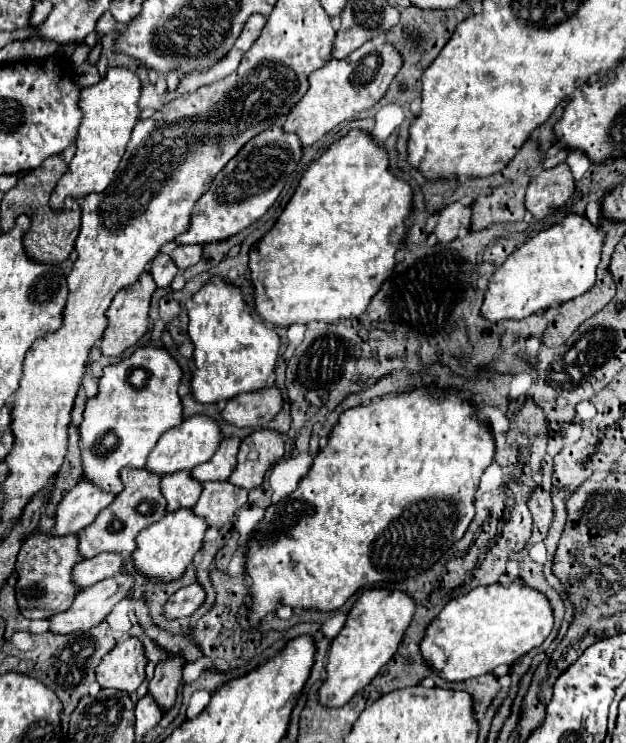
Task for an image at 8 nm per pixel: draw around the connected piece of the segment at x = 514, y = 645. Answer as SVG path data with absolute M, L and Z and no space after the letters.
M500 584L478 586L462 596L456 596L456 600L450 600L446 608L442 608L442 612L426 626L426 636L422 638L420 644L422 658L426 660L426 664L430 664L430 668L440 678L448 682L460 682L474 676L490 674L500 664L510 666L516 658L540 646L550 634L552 626L554 626L552 608L548 604L548 598L542 592L532 590L524 584L512 584L510 588L504 588Z

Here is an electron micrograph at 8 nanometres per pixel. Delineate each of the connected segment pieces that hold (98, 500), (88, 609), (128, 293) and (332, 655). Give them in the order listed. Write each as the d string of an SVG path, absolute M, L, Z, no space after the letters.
M80 480L58 504L50 536L78 534L88 524L92 524L98 512L104 510L112 500L114 494L108 494L90 482Z
M120 572L112 578L96 582L86 590L80 590L66 612L50 618L50 632L70 634L86 632L98 626L110 614L110 610L128 596L132 584L134 578Z
M144 272L132 286L120 290L114 296L110 308L106 310L106 316L108 316L106 334L102 334L102 342L98 346L98 350L104 356L120 356L124 350L136 346L138 340L146 334L146 330L148 330L148 306L150 306L150 298L152 298L154 290L156 290L156 284L154 284L152 276L148 272Z
M370 588L360 594L348 612L344 628L330 644L326 680L318 690L318 700L324 708L344 706L358 690L368 686L378 670L394 656L404 630L414 614L414 600L398 590Z

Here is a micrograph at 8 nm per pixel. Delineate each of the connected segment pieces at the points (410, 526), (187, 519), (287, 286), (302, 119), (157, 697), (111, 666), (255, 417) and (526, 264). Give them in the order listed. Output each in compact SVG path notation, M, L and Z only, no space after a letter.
M418 388L406 394L396 394L396 396L384 396L368 406L356 406L350 408L346 412L340 414L338 424L334 426L334 430L330 432L328 444L314 456L314 464L310 466L308 474L300 480L296 492L288 494L280 506L278 504L270 504L266 508L264 520L258 522L256 530L250 534L248 538L248 550L246 550L246 576L250 576L252 586L250 586L250 600L252 604L248 606L248 622L252 628L256 628L260 624L260 620L270 614L276 612L276 608L282 606L290 606L290 608L314 608L318 612L332 612L338 610L356 590L364 588L364 586L388 586L388 584L398 584L410 576L422 574L426 568L432 568L442 554L446 552L446 548L450 548L450 544L458 542L468 524L474 518L474 492L478 490L478 482L482 472L492 464L494 460L494 438L490 434L488 428L484 428L476 416L472 416L472 402L468 398L458 396L458 392L448 392L444 396L444 400L436 398L434 390L426 390L426 388Z
M182 508L178 512L166 514L162 520L148 526L136 536L136 550L132 552L136 570L154 584L168 584L178 580L184 574L184 570L192 564L196 552L202 548L202 538L206 528L208 528L206 522L194 516L192 510Z
M350 130L346 136L342 136L338 142L334 142L318 160L314 160L310 164L310 168L304 172L304 176L300 178L298 188L294 190L292 198L288 200L284 212L278 216L276 224L250 248L248 252L248 268L250 268L250 282L254 286L254 308L256 314L272 324L272 326L292 326L292 324L310 324L310 322L336 322L342 318L358 318L364 314L364 310L368 308L372 296L378 292L378 288L382 286L382 282L390 276L390 272L394 270L396 264L396 250L402 246L404 234L406 234L406 226L404 220L408 218L412 210L412 190L404 180L398 180L390 174L388 170L388 154L382 146L378 146L370 134L362 132L362 130Z
M366 42L364 46L354 50L344 60L326 62L322 68L314 70L308 76L308 84L310 84L308 92L288 112L288 118L282 124L282 130L298 134L302 148L312 146L340 122L356 118L356 114L374 106L388 90L392 78L400 70L400 66L402 66L402 58L394 50L394 46L390 46L390 44L374 46L372 42Z
M170 656L166 662L160 662L156 666L154 678L148 684L148 694L162 708L162 712L170 710L176 702L182 668L184 668L184 660L178 656Z
M126 638L116 644L98 664L96 682L100 688L116 688L122 692L136 692L144 682L144 648L136 638Z
M276 386L254 392L254 394L242 394L236 396L234 400L228 400L222 418L238 428L250 426L250 428L260 428L266 426L282 408L282 394Z
M568 214L560 224L554 224L536 236L528 238L488 280L484 304L480 308L488 322L522 320L534 312L548 310L554 304L570 302L582 296L596 282L596 266L602 252L602 234L588 222L586 216Z

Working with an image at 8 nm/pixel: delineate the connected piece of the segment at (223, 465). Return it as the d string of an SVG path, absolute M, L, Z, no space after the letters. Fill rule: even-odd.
M224 438L220 442L220 448L216 450L216 454L208 462L196 466L190 476L194 480L198 480L200 484L210 482L210 480L212 482L214 480L228 480L228 476L232 474L232 470L236 466L238 446L240 446L238 438Z

